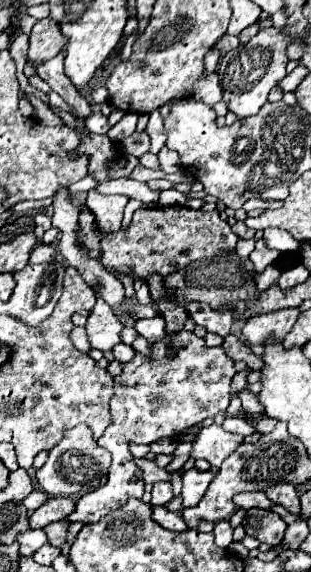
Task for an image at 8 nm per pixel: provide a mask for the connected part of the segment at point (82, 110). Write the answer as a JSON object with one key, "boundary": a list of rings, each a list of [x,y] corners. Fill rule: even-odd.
{"boundary":[[[61,50],[55,58],[41,62],[41,64],[35,68],[35,72],[39,74],[41,80],[45,80],[45,82],[51,86],[51,90],[55,90],[69,106],[73,106],[73,108],[77,110],[77,114],[79,114],[79,116],[77,116],[77,122],[79,122],[77,132],[79,132],[79,130],[85,130],[83,120],[91,114],[91,106],[89,106],[89,102],[79,94],[79,90],[77,90],[75,84],[65,76],[65,72],[63,72],[63,58],[65,58],[65,50]]]}

